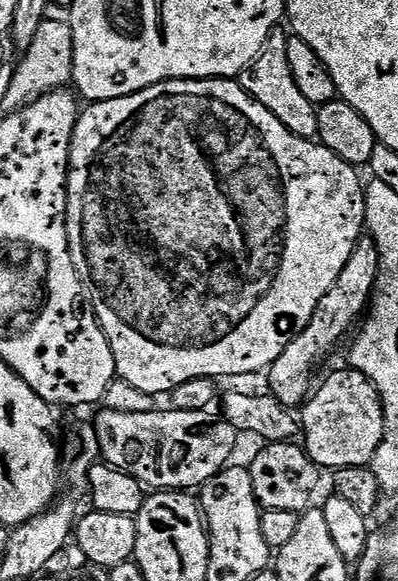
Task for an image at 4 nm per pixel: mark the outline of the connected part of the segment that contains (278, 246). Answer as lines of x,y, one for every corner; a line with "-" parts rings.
217,78
214,80
167,80
161,84
150,86
141,92
135,92
122,98
110,98
109,100
98,100
89,103
81,111
80,119
76,122
76,129
72,135
72,145
70,146
70,158
68,159
68,237
72,247
72,255
82,261
86,270
86,280
90,285
90,295
92,298
92,309
96,311
98,322
110,342
110,350
114,350
114,362
116,363
116,375
123,383
134,386
146,394
159,397
160,392
171,394
178,386
184,382
190,382
191,379
219,378
218,376
252,376
255,372
263,373
271,369
272,364
280,357
282,350
306,330
310,318
314,318
314,310
318,302
322,302
322,294
338,282
338,274
342,274
342,266
350,262
350,254
355,250
357,244
362,239
362,233
365,231
364,218
364,191
365,185
360,182
360,176
355,167
347,164
338,154
334,154
327,146
317,142
315,139
304,140
301,136
296,136
266,106
262,106
235,79

